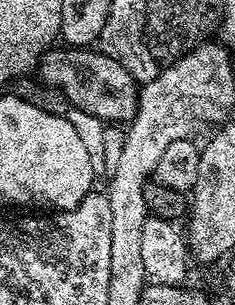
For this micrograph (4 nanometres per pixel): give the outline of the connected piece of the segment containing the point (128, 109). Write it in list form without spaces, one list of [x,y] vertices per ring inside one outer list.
[[[59,47],[48,48],[37,61],[38,79],[42,83],[65,94],[70,107],[95,115],[99,120],[104,122],[134,120],[137,107],[137,81],[119,62],[103,51],[92,50],[90,47]]]

